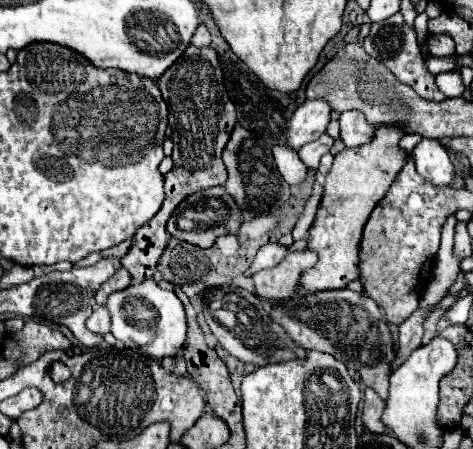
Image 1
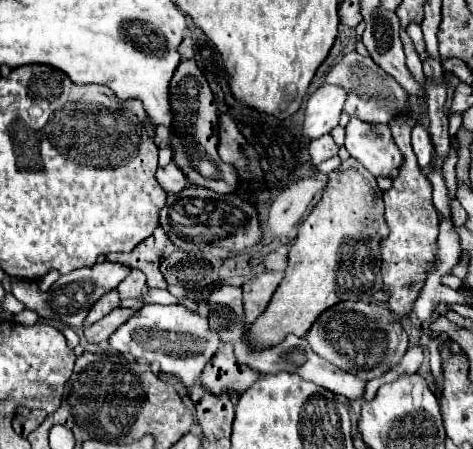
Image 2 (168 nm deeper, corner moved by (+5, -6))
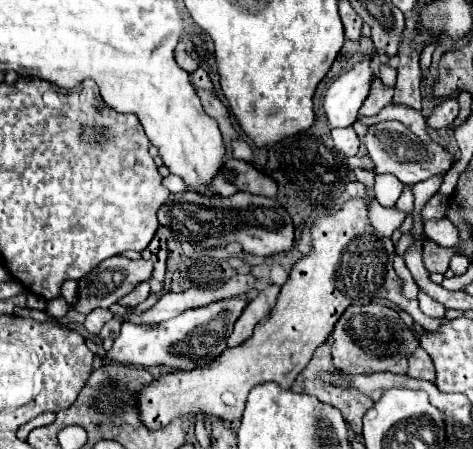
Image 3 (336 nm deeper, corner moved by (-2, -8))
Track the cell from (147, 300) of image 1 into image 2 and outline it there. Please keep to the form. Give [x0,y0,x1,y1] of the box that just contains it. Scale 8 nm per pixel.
[109,304,219,386]

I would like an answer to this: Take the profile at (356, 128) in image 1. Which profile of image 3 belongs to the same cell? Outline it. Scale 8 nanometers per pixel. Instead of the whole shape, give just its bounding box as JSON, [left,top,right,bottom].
[364,122,456,186]

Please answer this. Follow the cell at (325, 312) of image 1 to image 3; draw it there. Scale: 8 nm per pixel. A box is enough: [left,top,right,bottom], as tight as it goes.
[330,304,420,374]

